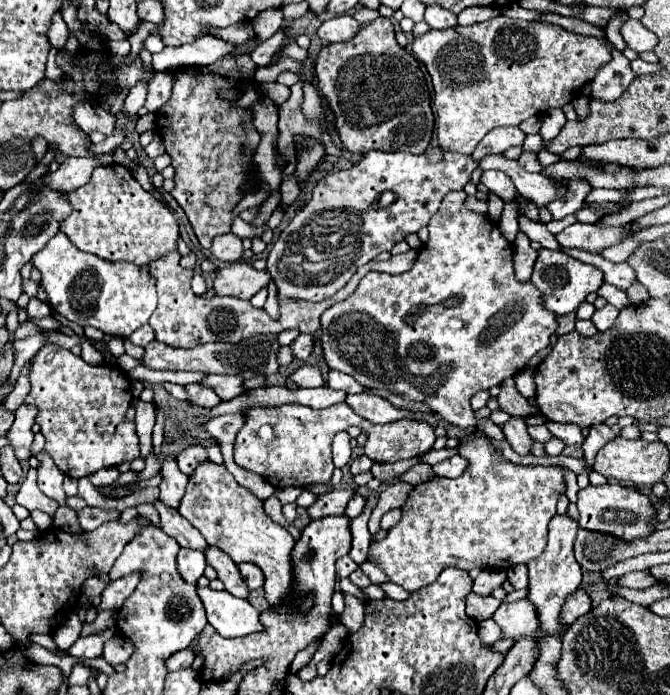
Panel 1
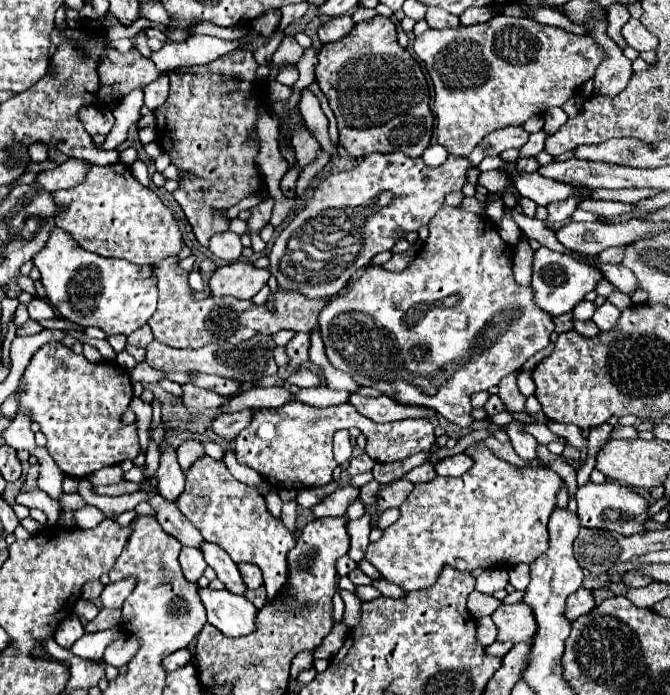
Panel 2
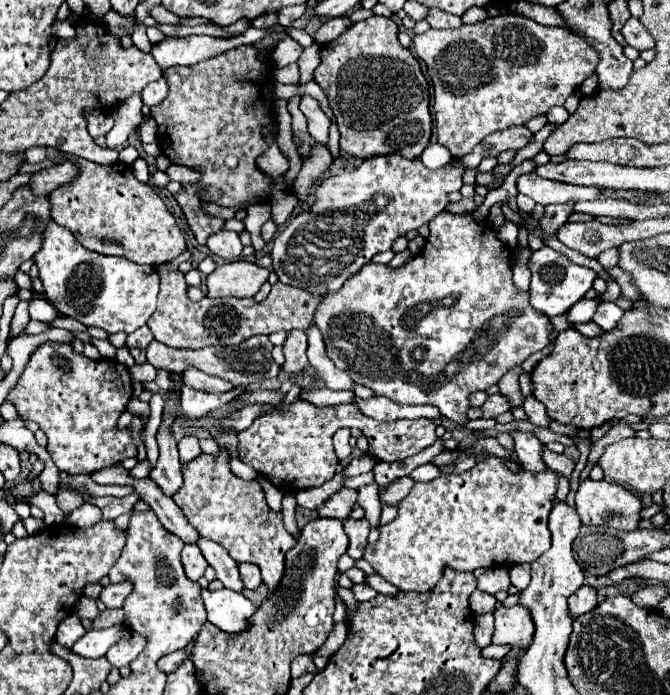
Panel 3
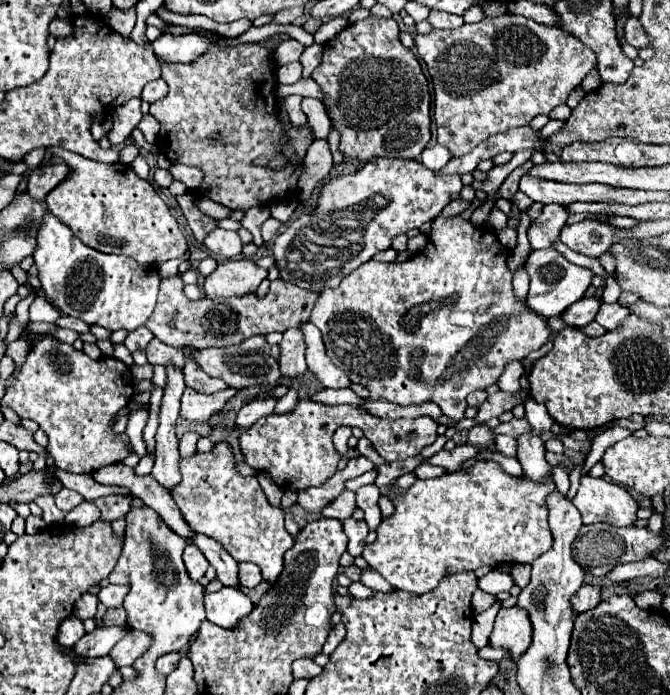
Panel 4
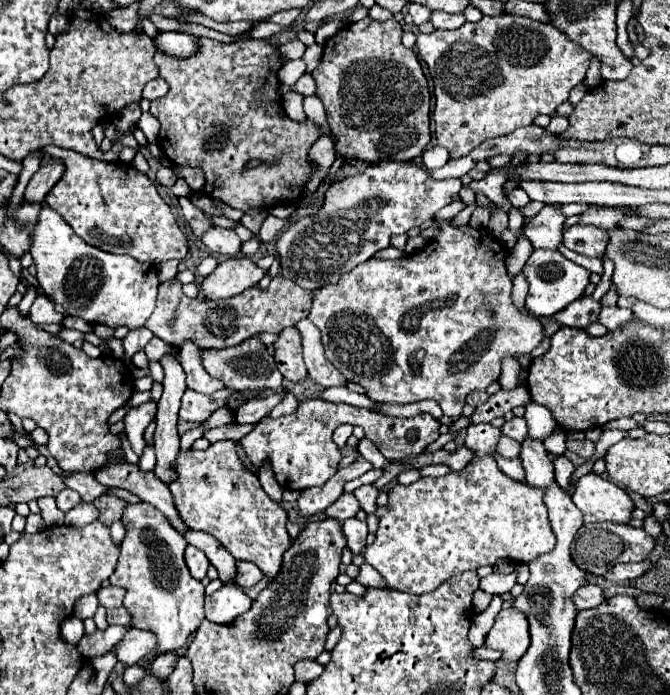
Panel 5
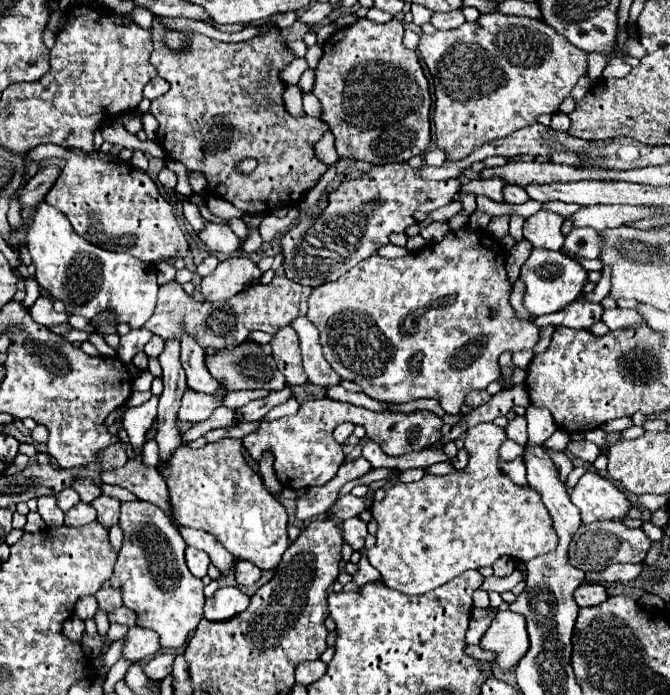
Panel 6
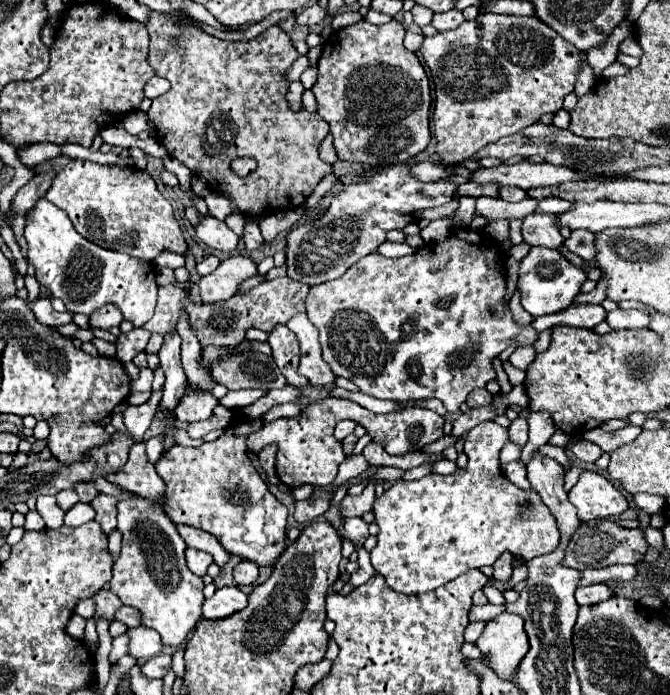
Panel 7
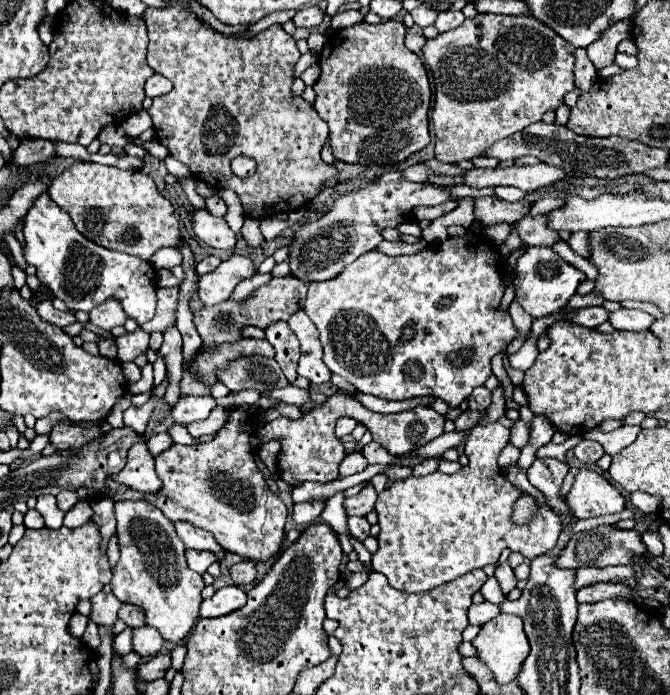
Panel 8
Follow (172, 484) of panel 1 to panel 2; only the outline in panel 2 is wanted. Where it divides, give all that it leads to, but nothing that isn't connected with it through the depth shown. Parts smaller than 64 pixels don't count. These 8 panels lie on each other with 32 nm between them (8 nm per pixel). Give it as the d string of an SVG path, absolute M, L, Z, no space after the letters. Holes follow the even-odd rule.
M172 448L164 450L164 454L160 456L160 468L156 472L156 478L158 478L160 496L166 498L168 502L176 502L176 496L184 492L184 484L186 484L186 476L176 460L176 450Z

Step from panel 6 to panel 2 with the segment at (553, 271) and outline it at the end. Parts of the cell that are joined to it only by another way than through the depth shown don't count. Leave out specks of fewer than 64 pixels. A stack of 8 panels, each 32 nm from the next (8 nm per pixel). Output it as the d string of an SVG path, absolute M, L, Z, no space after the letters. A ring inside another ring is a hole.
M540 248L534 256L534 272L532 272L532 288L536 292L536 304L552 316L560 316L572 312L572 308L584 300L588 292L596 288L602 280L602 272L590 264L574 260L570 254L560 254L548 248Z

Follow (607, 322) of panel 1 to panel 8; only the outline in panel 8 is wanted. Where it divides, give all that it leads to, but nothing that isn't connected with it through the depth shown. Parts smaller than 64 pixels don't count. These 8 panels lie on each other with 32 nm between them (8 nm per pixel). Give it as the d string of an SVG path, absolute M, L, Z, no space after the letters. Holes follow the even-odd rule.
M620 308L616 312L610 312L608 322L616 330L646 332L646 330L650 330L650 324L654 322L654 316L650 316L648 312L642 312L642 310L626 310L626 308Z

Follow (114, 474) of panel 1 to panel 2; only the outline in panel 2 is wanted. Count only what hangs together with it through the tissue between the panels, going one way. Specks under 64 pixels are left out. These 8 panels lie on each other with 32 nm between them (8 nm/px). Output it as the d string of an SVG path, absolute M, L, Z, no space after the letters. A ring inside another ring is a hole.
M120 466L100 468L100 472L94 472L92 476L88 476L88 480L94 486L100 486L100 484L118 484L118 482L122 482L122 470L120 470Z

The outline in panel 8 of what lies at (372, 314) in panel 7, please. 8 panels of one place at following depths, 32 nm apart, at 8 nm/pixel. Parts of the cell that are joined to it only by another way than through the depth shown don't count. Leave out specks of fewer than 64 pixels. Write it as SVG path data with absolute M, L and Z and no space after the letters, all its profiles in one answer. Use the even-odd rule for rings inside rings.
M474 232L430 244L414 256L392 258L372 250L352 262L340 276L326 282L312 282L304 312L320 330L326 366L352 382L360 392L384 400L434 396L442 398L452 410L476 386L484 386L492 376L490 360L516 338L516 326L510 314L500 310L504 296L502 274L504 270L492 242L488 244L484 236Z

